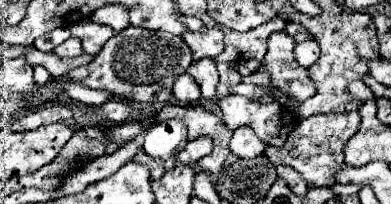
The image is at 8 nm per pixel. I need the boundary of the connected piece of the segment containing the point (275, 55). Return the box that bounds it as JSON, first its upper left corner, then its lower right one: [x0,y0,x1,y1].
[242,32,317,100]

